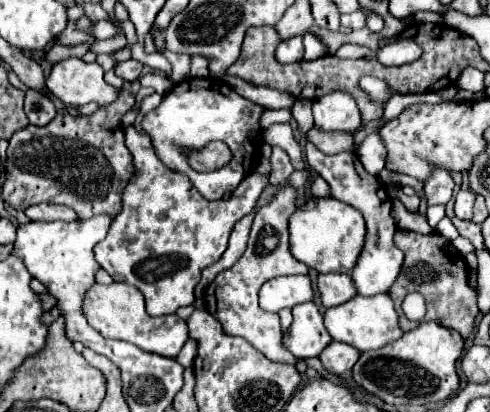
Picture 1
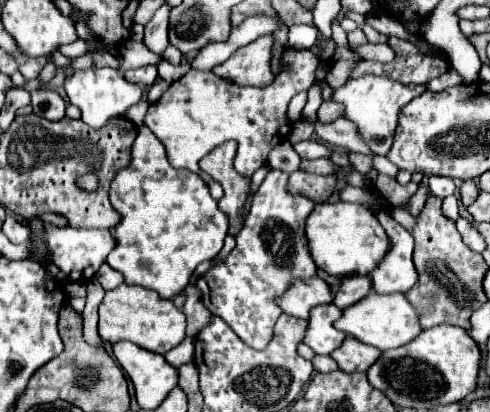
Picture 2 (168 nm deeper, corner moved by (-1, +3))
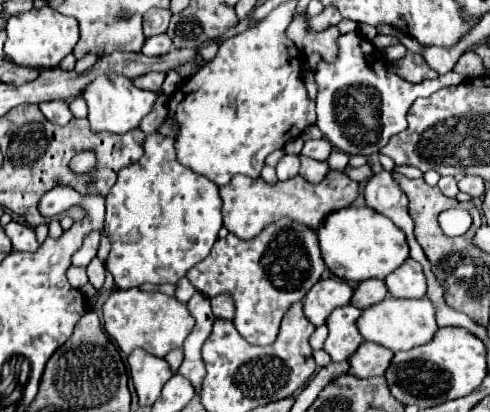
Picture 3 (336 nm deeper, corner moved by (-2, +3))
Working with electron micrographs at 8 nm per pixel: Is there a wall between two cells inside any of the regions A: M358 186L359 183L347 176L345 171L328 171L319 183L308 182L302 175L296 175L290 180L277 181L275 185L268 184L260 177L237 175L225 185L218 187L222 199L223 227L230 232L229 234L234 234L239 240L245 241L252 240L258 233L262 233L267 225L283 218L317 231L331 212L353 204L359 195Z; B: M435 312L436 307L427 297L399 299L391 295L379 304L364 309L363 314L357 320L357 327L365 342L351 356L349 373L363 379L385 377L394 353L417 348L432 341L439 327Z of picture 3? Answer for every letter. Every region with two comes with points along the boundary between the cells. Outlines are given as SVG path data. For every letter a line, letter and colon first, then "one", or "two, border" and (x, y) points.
A: one
B: two, border (365, 341), (379, 343), (394, 352)

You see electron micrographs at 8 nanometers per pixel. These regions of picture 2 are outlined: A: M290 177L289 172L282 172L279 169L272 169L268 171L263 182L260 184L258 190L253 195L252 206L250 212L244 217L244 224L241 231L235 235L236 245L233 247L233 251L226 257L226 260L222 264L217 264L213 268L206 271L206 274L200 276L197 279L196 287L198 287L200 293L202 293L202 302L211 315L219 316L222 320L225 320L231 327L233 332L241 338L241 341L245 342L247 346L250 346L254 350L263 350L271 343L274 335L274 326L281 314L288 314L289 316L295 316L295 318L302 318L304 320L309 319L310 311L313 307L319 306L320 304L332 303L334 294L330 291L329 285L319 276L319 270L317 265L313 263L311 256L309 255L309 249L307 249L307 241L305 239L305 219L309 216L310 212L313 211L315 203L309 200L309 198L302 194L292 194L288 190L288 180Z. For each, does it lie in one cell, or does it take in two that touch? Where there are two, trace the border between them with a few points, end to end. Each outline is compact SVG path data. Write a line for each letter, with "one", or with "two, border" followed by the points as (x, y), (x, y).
A: two, border (318, 274), (316, 273), (307, 278), (295, 278), (273, 299), (273, 302), (284, 312)

